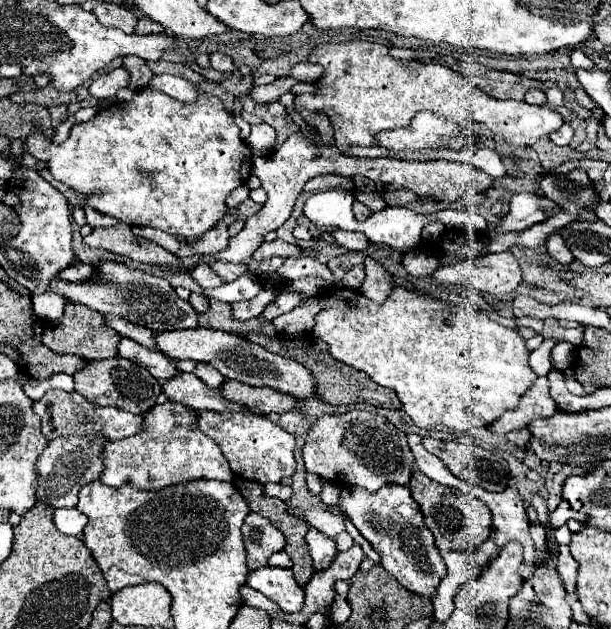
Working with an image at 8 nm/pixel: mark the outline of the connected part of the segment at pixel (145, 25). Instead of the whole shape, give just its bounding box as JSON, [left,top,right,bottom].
[134,17,164,35]

